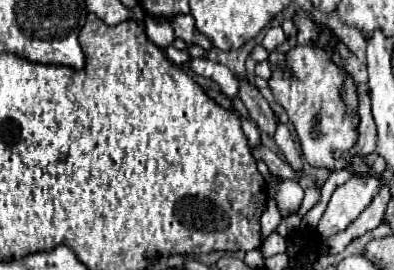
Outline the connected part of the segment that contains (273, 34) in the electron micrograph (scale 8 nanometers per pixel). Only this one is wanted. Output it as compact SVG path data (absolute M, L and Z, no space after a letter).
M281 26L271 27L265 37L262 40L262 45L267 49L267 51L273 51L277 46L284 43L287 39Z

